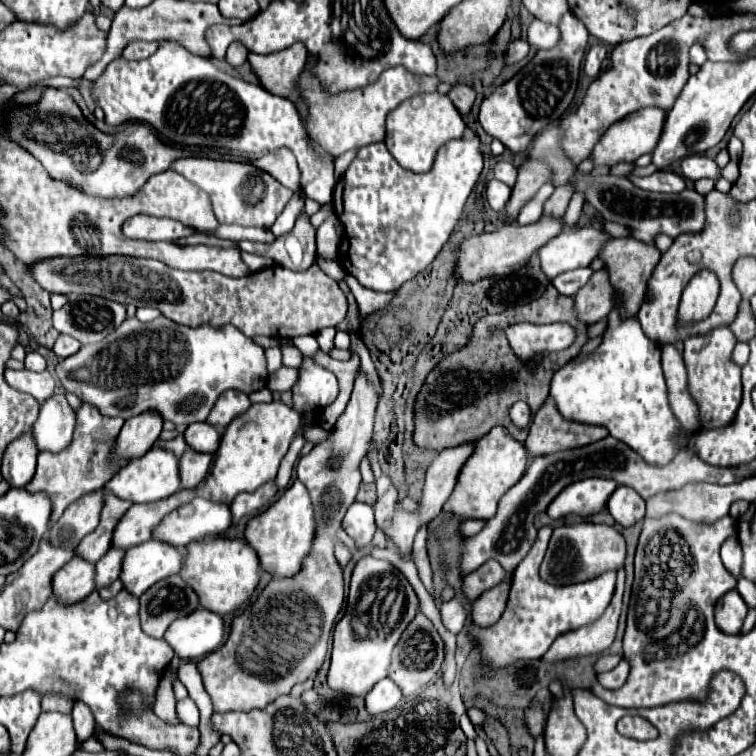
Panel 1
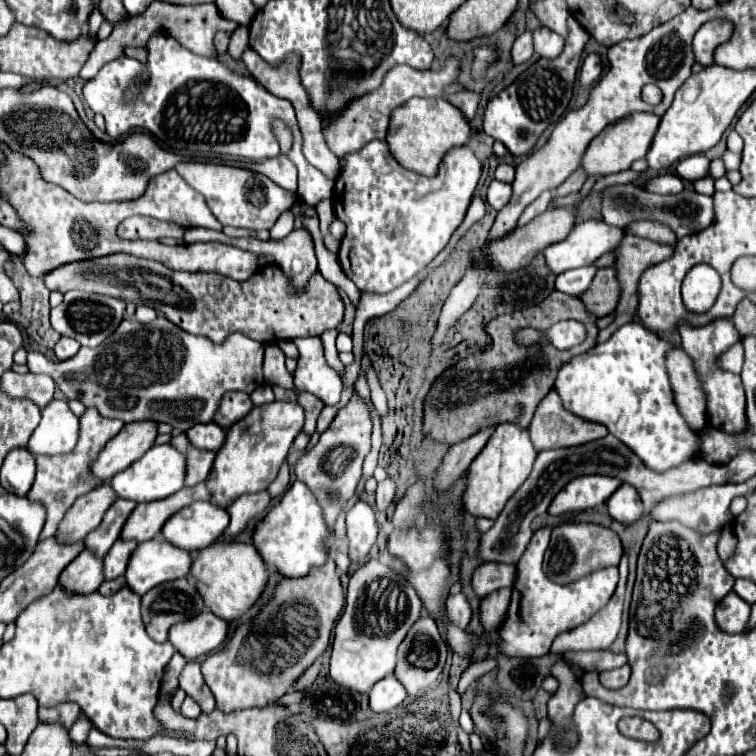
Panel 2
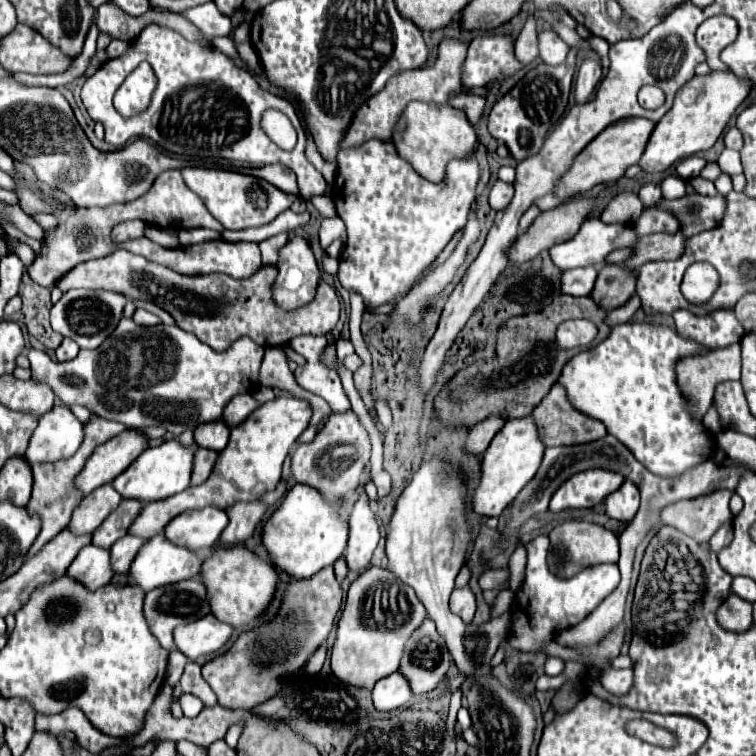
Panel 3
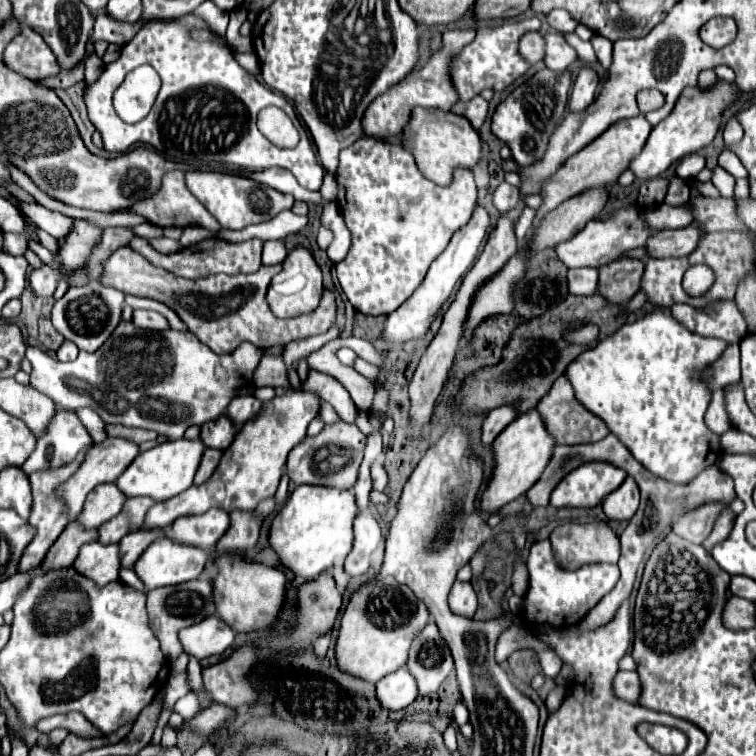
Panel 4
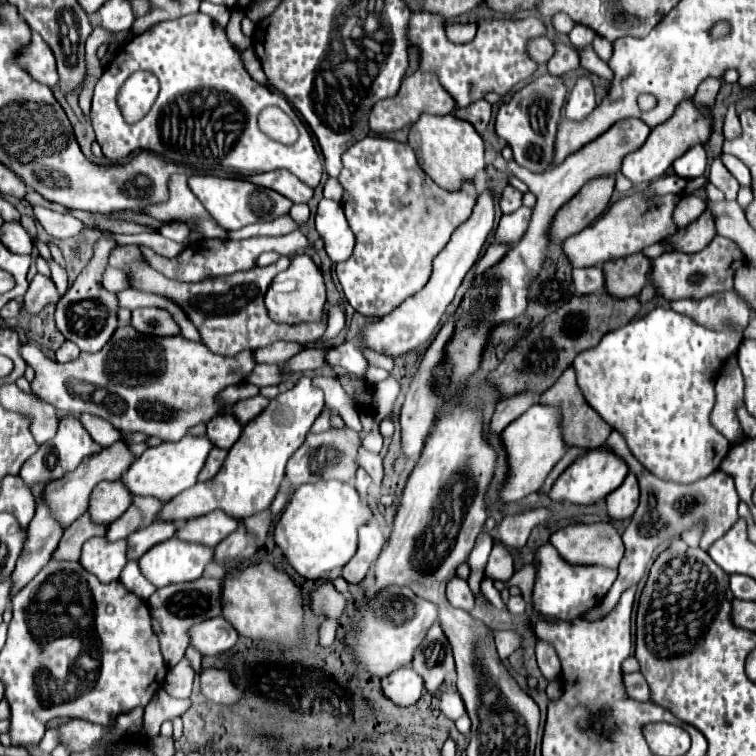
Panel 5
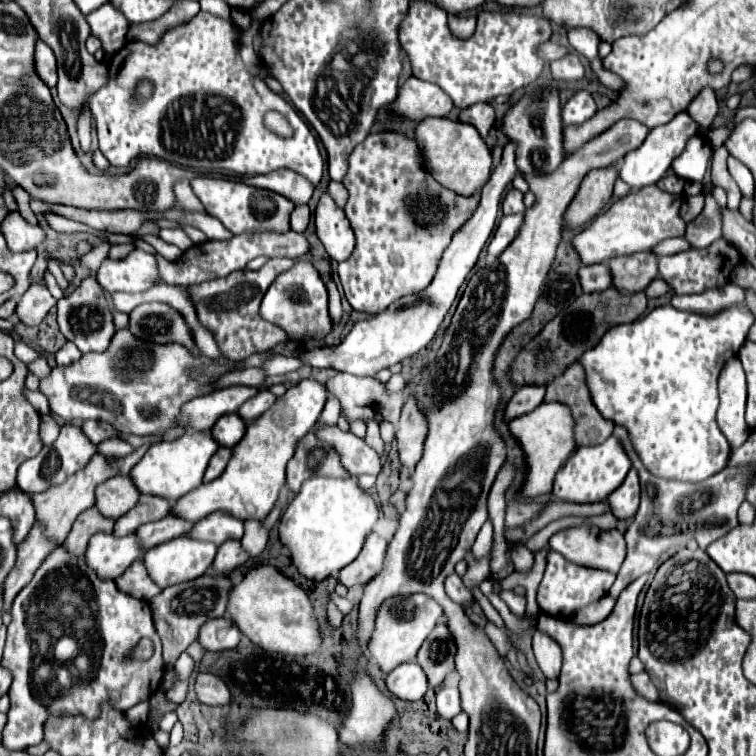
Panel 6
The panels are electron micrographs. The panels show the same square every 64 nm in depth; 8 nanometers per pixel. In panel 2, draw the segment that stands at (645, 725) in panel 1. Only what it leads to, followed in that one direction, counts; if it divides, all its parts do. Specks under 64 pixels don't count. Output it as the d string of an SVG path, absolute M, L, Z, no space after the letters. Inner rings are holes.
M622 718L620 722L618 722L618 728L620 728L620 732L624 734L624 736L628 736L628 738L636 738L636 740L646 740L646 742L652 742L656 736L656 728L650 724L650 722L646 722L646 720L642 720L642 718Z

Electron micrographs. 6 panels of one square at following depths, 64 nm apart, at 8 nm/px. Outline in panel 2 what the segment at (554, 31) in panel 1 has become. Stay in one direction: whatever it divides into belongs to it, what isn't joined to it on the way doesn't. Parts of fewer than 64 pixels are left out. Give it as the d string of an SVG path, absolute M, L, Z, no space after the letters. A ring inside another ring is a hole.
M546 26L532 30L532 38L534 38L534 50L544 58L556 58L562 52L564 38Z

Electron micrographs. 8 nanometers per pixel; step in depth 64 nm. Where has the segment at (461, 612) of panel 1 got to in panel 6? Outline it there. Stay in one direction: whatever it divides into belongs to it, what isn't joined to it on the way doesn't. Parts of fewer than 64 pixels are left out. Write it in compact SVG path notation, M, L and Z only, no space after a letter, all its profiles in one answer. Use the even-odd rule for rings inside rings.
M452 574L450 578L446 578L446 594L448 594L448 598L452 600L452 602L456 602L456 604L468 604L468 602L472 602L472 594L470 594L470 590L464 586L464 582L462 582L462 578L458 576L458 574Z

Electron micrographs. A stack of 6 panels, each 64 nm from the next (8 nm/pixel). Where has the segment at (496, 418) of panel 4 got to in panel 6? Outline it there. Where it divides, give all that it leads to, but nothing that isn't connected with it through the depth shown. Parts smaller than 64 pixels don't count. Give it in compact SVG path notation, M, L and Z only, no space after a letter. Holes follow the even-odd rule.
M522 386L520 390L516 390L516 394L508 400L508 404L504 408L504 420L510 422L512 418L518 418L518 416L534 410L542 402L544 392L546 392L544 386Z

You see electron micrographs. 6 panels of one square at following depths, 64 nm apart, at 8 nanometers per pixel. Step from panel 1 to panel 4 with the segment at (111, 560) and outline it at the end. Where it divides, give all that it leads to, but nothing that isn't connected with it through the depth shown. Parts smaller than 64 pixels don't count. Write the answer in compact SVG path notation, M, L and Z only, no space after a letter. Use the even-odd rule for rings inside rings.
M136 530L126 534L126 538L122 538L118 542L118 550L120 550L120 568L132 568L134 562L140 558L140 554L160 536L160 530Z

